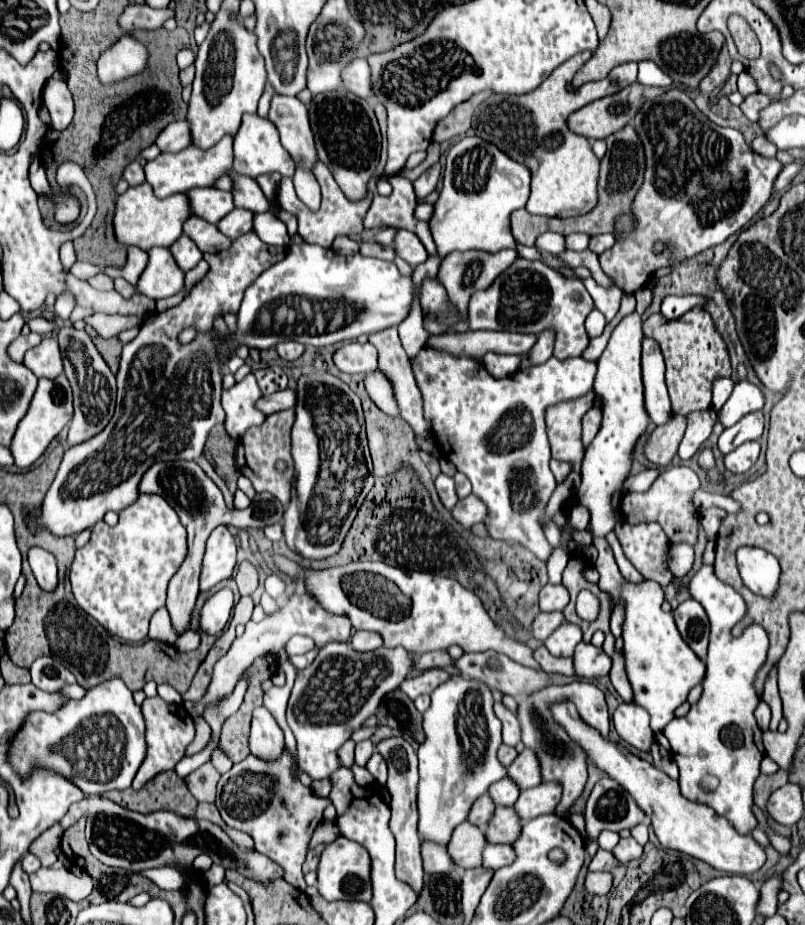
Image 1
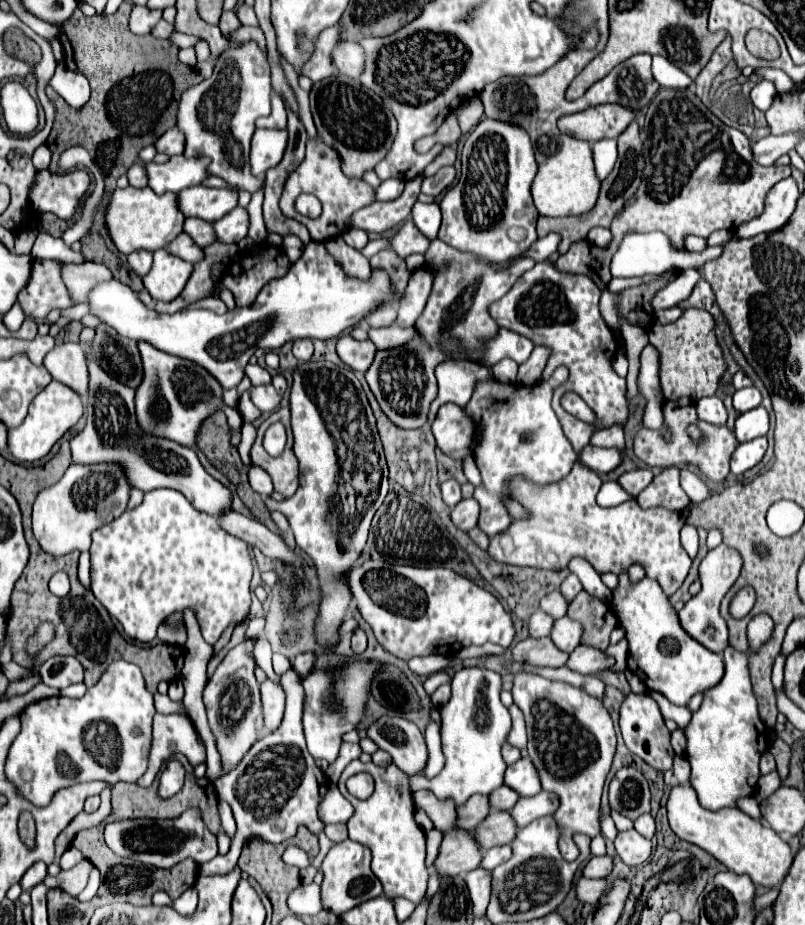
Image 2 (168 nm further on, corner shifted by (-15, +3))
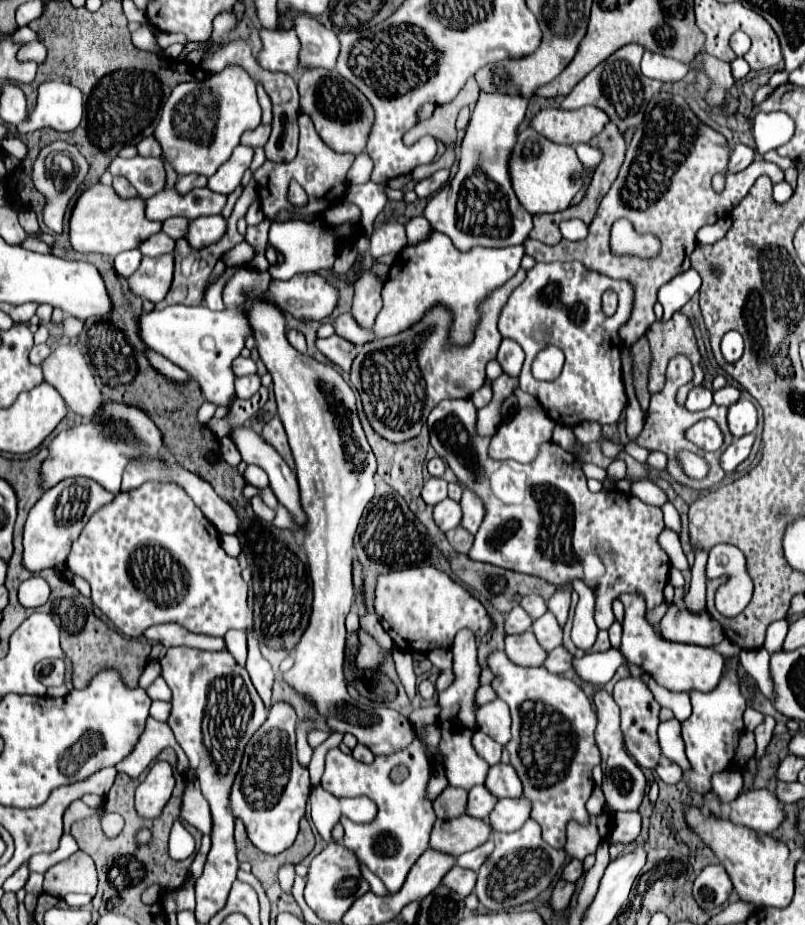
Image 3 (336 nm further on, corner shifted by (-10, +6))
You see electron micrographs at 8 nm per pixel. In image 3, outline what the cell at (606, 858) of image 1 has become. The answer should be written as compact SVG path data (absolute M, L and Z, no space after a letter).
M571 859L571 861L569 861L565 867L563 867L561 877L563 877L565 881L569 881L569 883L575 883L575 881L581 877L581 861Z

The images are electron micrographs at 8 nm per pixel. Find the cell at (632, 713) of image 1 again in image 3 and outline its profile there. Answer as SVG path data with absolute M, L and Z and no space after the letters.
M631 675L615 683L613 699L621 709L621 731L625 735L625 745L627 745L629 755L637 761L637 765L641 765L645 769L653 769L655 761L659 761L659 757L661 757L661 749L657 743L657 733L655 733L655 729L659 725L661 705L655 701L649 687L639 677L631 677Z

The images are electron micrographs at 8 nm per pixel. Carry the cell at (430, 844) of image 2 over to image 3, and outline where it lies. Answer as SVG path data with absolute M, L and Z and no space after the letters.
M447 787L433 801L433 809L435 809L439 819L451 819L451 817L463 815L465 805L467 805L467 791L465 789L455 789L455 787Z

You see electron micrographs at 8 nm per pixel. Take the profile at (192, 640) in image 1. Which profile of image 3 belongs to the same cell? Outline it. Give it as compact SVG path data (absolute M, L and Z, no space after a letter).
M149 481L143 483L137 489L131 491L119 491L115 501L111 501L109 505L101 507L99 511L93 513L93 517L89 519L89 523L85 525L85 529L81 531L79 539L71 545L71 551L67 555L65 561L67 569L73 575L83 577L89 585L91 585L91 599L93 603L113 621L113 625L125 633L127 637L141 637L143 631L151 625L157 623L179 623L185 629L189 629L191 633L203 633L203 635L213 635L213 637L223 637L223 633L227 633L229 629L253 629L253 617L247 609L247 583L241 579L241 569L235 557L229 557L221 543L219 543L219 533L217 529L205 519L205 515L201 513L201 509L191 501L191 497L187 497L187 493L183 493L183 489L179 489L179 485L171 485L171 483L159 483L159 481Z

